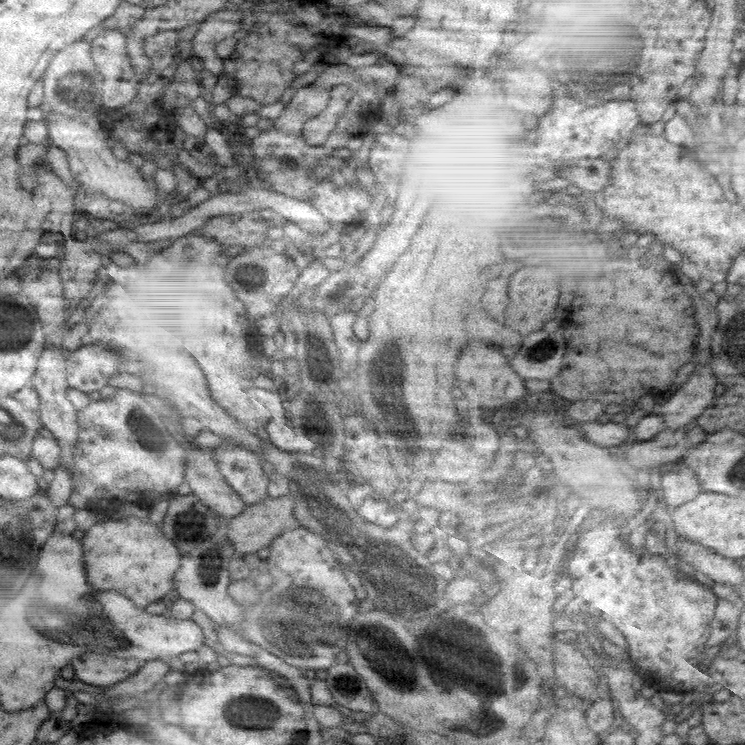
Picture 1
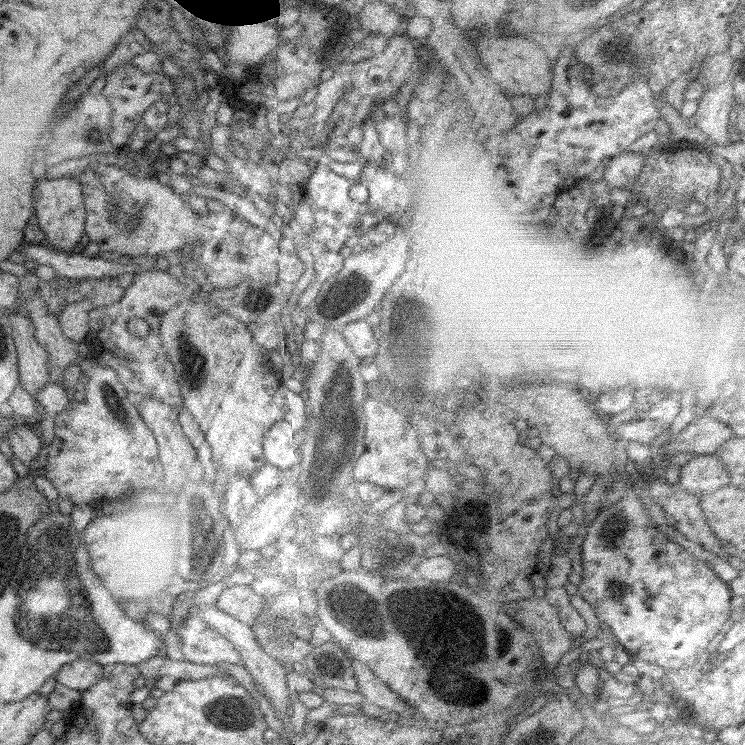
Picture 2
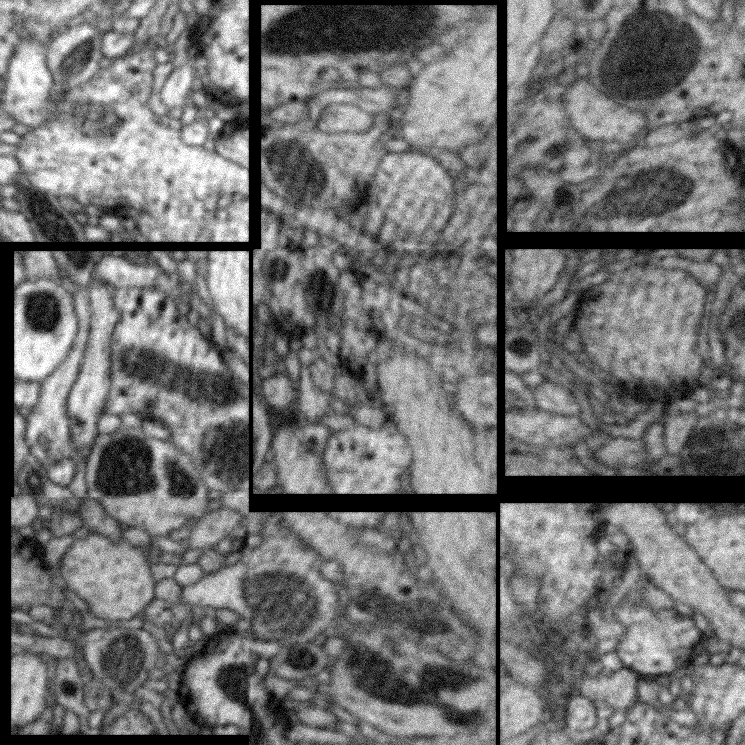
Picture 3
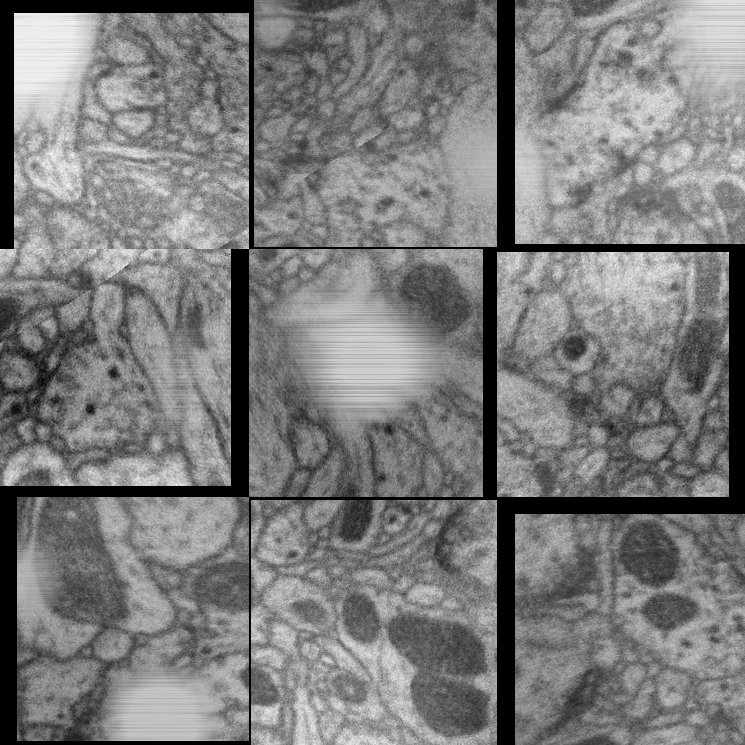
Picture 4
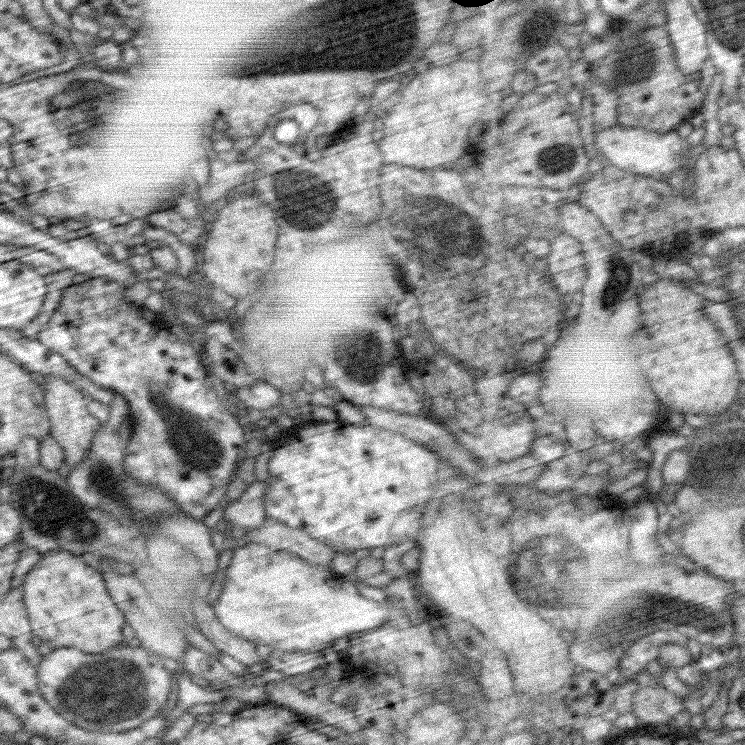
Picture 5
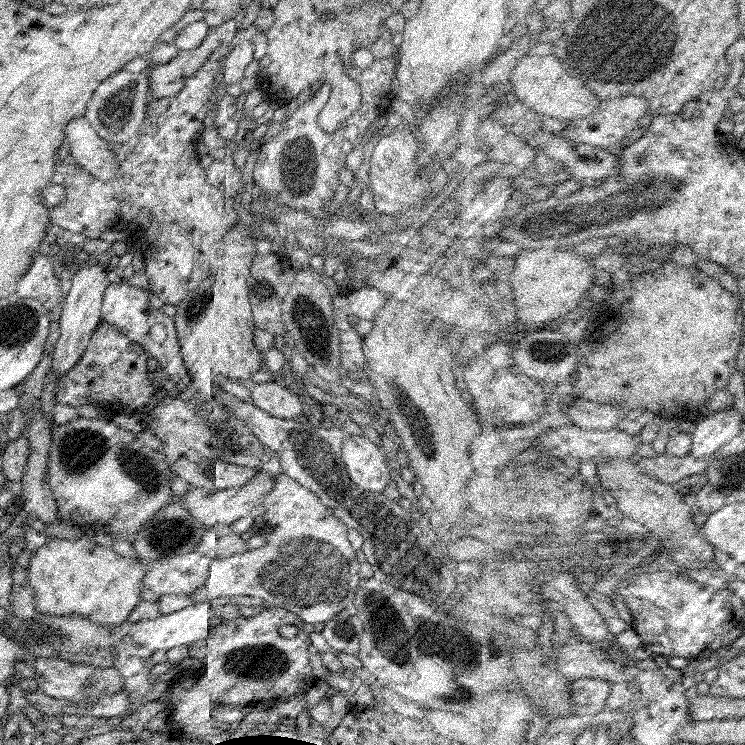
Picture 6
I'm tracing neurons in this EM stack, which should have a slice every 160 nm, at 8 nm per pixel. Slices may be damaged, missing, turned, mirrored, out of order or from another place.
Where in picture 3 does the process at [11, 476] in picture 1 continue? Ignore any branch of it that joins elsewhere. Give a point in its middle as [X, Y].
[19, 509]

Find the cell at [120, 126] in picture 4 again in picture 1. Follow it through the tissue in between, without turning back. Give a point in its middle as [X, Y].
[188, 7]

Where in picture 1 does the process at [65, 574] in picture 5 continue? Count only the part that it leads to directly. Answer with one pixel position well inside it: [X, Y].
[131, 556]

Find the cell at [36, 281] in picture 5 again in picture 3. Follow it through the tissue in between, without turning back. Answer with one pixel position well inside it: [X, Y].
[36, 328]

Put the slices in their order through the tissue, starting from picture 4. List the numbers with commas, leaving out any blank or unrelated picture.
4, 2, 1, 6, 3, 5

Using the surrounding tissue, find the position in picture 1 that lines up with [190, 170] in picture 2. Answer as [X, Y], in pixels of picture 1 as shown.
[174, 143]

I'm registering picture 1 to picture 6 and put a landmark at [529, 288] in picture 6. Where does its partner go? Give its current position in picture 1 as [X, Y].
[523, 292]

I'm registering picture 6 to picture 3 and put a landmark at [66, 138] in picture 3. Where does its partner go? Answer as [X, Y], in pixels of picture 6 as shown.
[96, 170]

